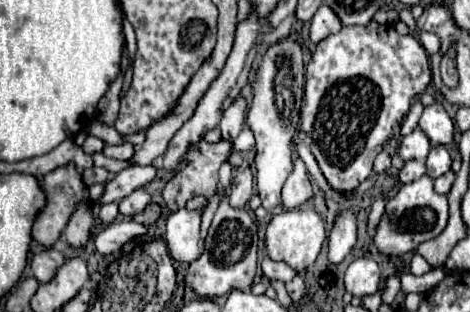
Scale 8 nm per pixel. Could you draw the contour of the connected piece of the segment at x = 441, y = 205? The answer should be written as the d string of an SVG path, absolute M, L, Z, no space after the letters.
M423 175L419 181L411 181L399 189L399 193L387 203L385 213L377 225L373 235L375 247L387 257L401 257L409 251L415 251L423 241L435 239L445 227L449 219L447 195L439 195L433 189L433 179Z

